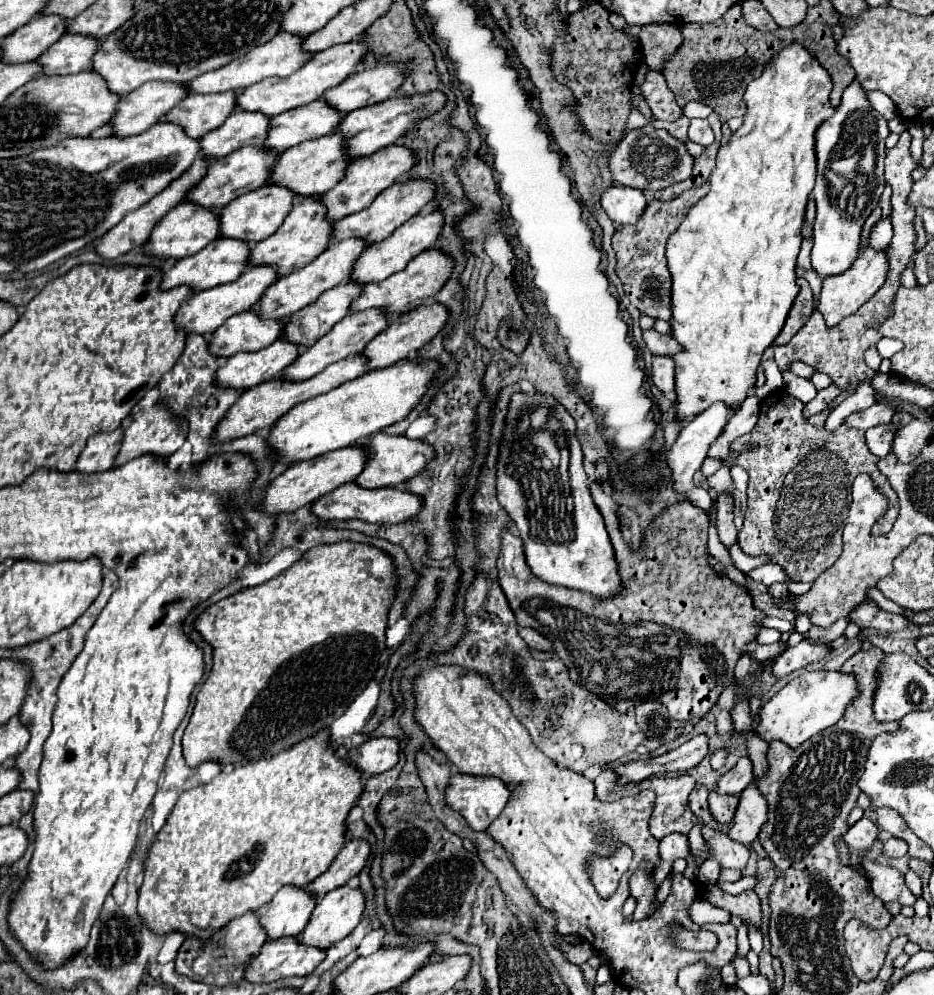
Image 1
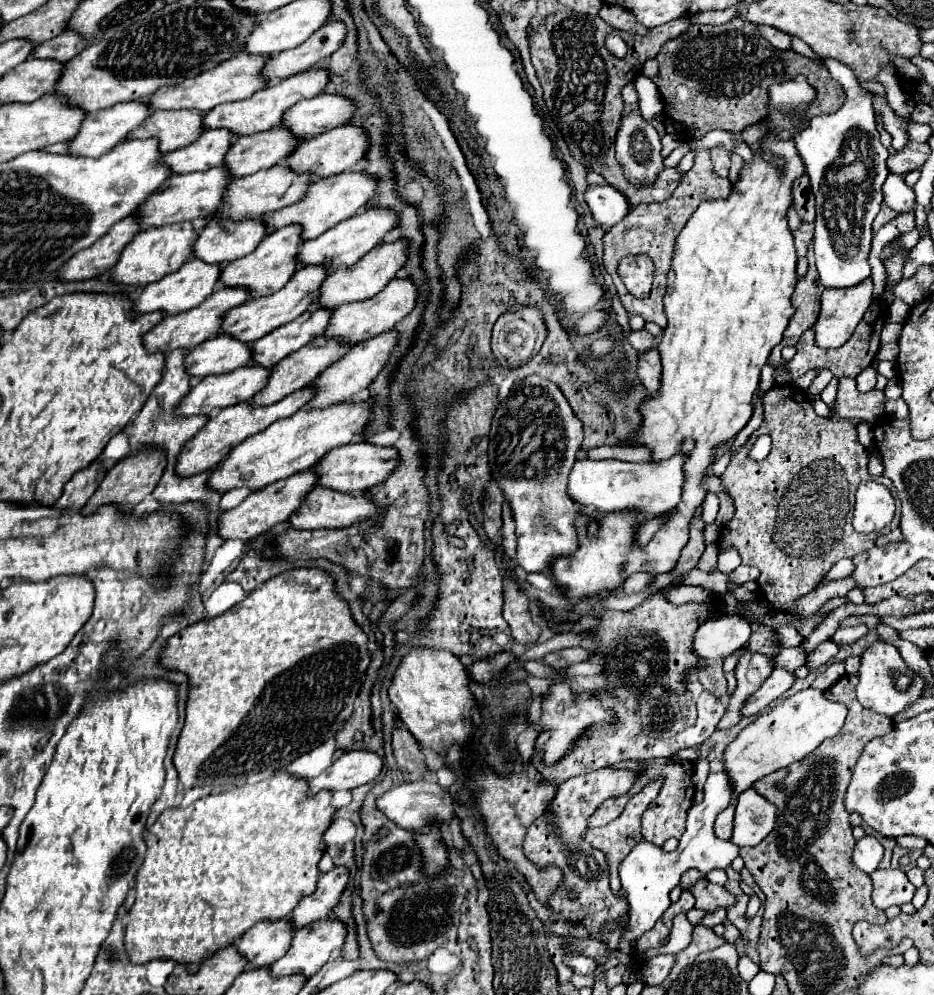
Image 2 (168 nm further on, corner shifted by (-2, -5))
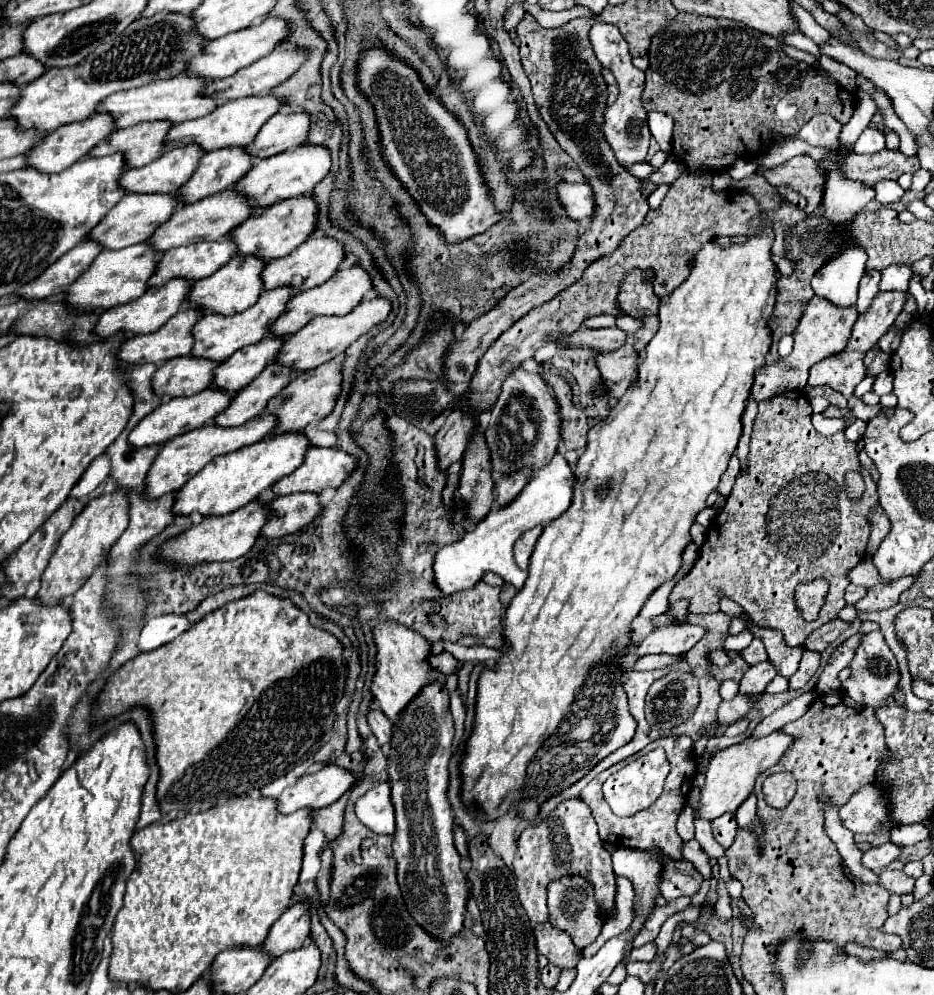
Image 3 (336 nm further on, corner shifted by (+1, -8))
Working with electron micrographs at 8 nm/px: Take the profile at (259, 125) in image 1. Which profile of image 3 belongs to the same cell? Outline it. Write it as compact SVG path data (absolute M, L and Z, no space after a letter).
M195 144L173 148L143 168L127 170L121 182L135 194L177 192L195 174L203 154L205 150Z

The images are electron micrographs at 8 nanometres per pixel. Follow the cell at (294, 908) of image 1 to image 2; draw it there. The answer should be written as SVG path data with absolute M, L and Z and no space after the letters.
M288 919L280 921L260 921L250 931L246 931L240 941L234 943L238 953L246 957L248 969L270 967L276 959L280 959L292 941L292 923Z

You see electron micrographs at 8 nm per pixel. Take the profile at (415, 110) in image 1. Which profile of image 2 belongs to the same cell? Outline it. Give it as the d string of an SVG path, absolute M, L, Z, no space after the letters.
M342 125L342 127L330 129L326 133L320 133L312 139L300 141L298 147L294 149L294 153L286 159L286 165L292 167L292 171L296 171L298 175L308 173L314 177L330 177L330 175L352 171L354 165L364 159L366 149L368 149L368 139L366 139L364 129L354 127L354 125Z

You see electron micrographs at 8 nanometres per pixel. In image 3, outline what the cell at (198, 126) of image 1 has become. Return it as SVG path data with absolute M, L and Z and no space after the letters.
M139 122L131 128L119 128L95 146L89 156L125 152L125 158L129 158L129 168L145 166L163 154L165 134L171 130L171 126L171 122Z

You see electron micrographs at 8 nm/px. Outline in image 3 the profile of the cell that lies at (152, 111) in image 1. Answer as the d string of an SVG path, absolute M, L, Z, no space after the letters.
M97 112L93 114L93 118L83 120L83 122L73 122L73 124L65 124L59 126L57 130L49 132L43 142L39 146L35 146L33 152L29 152L29 166L41 170L41 172L63 172L65 168L69 168L71 164L75 164L77 160L89 156L89 152L103 142L111 132L115 130L115 118L107 112Z

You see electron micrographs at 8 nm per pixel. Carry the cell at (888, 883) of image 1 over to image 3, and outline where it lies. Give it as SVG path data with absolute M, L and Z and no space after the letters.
M885 870L879 874L879 886L889 890L889 894L911 894L915 880L905 876L901 870Z

